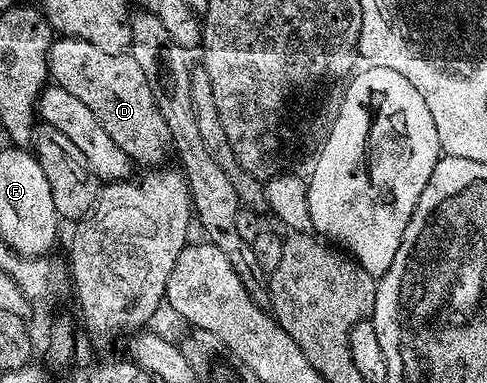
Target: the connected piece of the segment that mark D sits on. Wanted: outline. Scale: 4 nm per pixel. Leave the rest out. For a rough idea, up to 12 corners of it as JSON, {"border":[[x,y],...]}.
{"border":[[70,35],[49,46],[79,97],[134,164],[170,157],[139,61]]}

